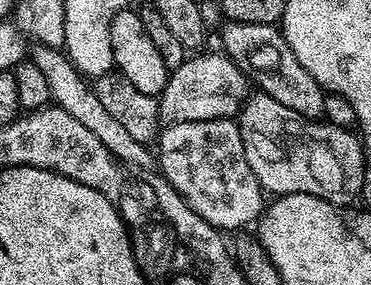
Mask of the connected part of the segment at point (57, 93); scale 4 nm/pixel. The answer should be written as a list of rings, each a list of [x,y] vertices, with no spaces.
[[[44,46],[36,47],[36,49],[31,54],[31,59],[49,82],[54,107],[65,110],[65,114],[73,114],[77,122],[82,122],[88,130],[93,130],[93,134],[97,134],[97,138],[101,138],[101,143],[124,165],[132,164],[135,168],[143,168],[142,170],[154,169],[157,160],[152,149],[146,144],[137,142],[137,138],[133,138],[129,130],[125,130],[125,126],[121,126],[121,122],[117,122],[117,118],[113,118],[113,114],[109,114],[109,110],[101,106],[94,87],[74,68],[67,58],[66,51]]]

